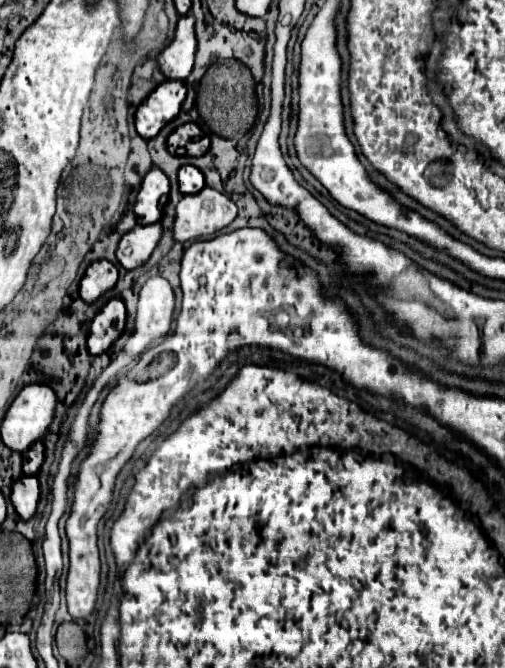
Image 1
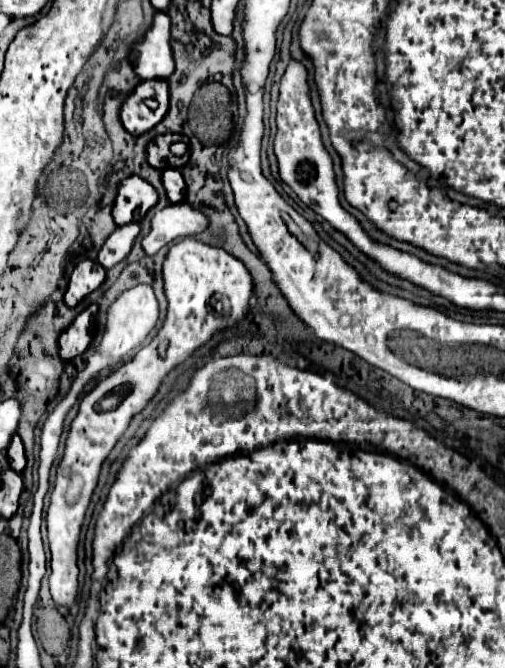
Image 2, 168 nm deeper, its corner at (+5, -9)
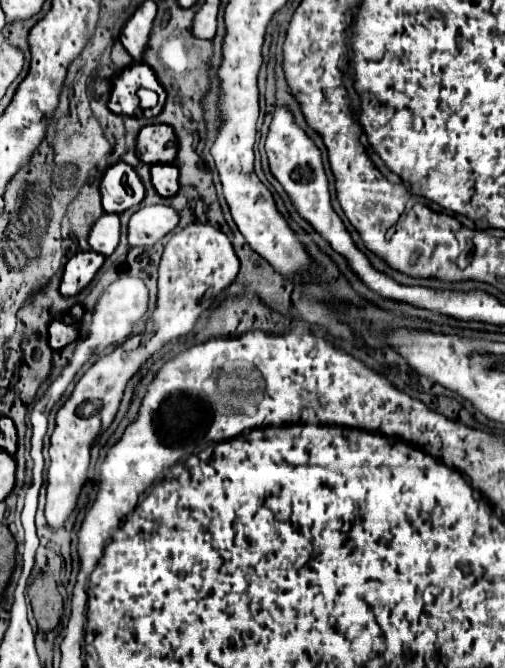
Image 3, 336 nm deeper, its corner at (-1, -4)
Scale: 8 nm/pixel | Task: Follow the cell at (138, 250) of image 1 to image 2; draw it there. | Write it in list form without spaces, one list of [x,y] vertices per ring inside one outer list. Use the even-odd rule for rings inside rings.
[[[137,223],[115,227],[115,231],[113,231],[113,233],[107,237],[107,241],[103,243],[97,261],[99,261],[105,269],[111,269],[113,265],[117,265],[119,261],[123,261],[123,259],[129,255],[131,245],[133,245],[133,241],[135,241],[137,235],[139,235],[139,225],[137,225]]]

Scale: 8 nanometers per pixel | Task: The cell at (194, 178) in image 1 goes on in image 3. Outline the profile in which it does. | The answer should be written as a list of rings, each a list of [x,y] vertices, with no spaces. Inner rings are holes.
[[[153,164],[151,178],[161,196],[169,198],[179,192],[179,170],[175,164]]]

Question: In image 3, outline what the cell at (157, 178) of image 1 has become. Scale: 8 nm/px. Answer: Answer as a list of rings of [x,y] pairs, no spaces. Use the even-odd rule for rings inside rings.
[[[125,162],[111,166],[101,180],[103,208],[109,214],[123,214],[131,206],[137,206],[145,198],[145,186],[135,172]]]

